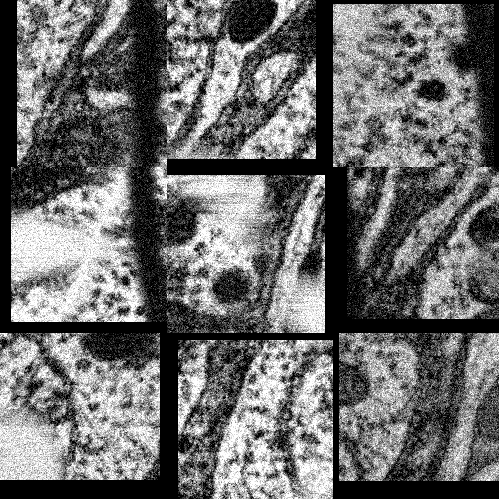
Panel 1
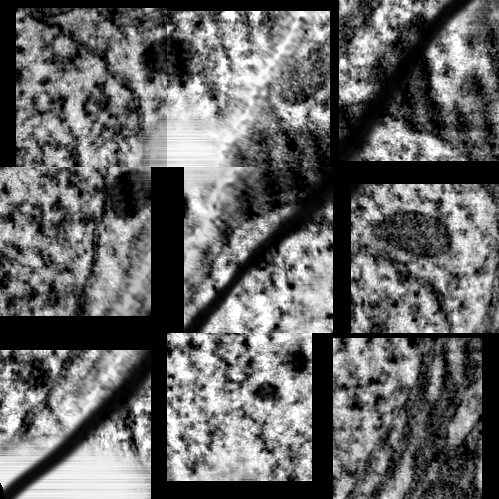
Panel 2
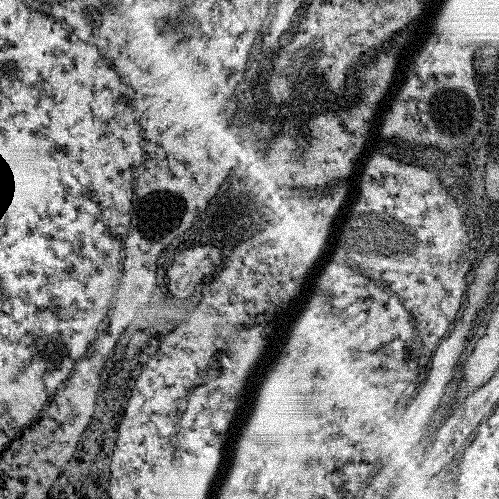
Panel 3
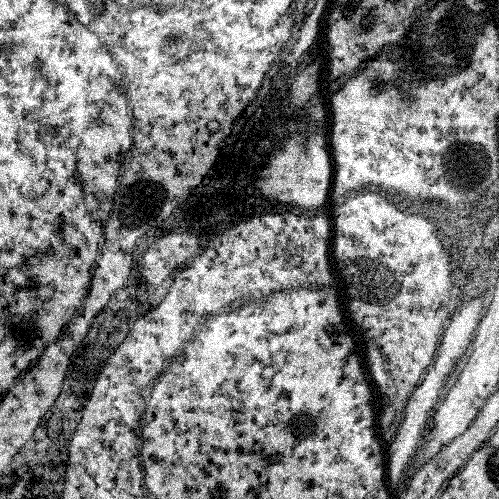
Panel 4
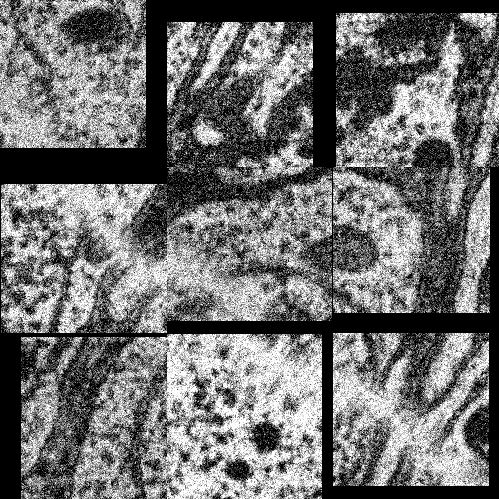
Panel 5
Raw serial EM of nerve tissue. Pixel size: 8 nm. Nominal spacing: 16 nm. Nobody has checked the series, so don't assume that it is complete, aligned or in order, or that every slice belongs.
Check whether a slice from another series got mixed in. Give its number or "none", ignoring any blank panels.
none

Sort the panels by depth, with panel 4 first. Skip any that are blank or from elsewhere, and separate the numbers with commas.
4, 3, 5, 1, 2

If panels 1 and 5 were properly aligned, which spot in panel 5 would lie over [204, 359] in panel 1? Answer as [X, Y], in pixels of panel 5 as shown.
[54, 386]

